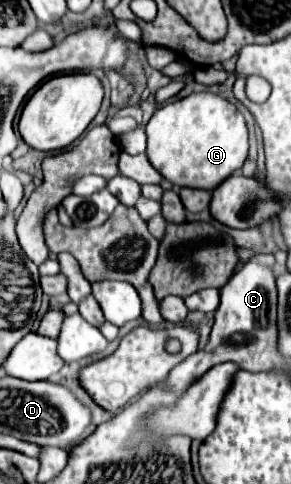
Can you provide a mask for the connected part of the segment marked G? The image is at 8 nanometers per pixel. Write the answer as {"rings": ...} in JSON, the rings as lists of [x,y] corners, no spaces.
{"rings":[[[214,92],[190,94],[156,108],[146,124],[148,158],[172,184],[214,190],[248,158],[248,126],[238,108]]]}

